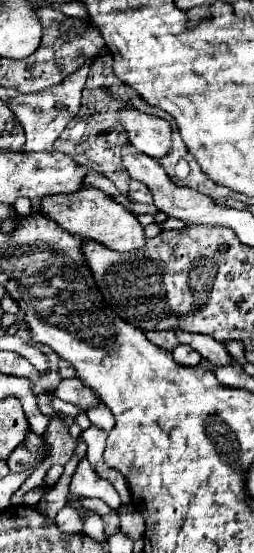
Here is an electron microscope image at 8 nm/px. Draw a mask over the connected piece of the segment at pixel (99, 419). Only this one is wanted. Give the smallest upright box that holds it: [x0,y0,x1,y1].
[88,403,114,431]

